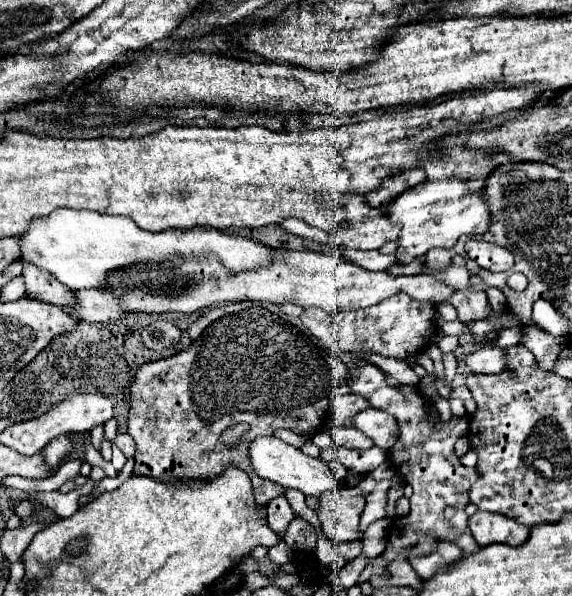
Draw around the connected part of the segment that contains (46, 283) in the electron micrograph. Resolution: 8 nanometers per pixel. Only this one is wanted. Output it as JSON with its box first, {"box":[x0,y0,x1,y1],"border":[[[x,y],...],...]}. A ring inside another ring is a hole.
{"box":[23,263,75,307],"border":[[[31,263],[23,265],[23,281],[27,285],[29,297],[59,307],[75,307],[73,289],[67,289],[67,285],[55,281],[51,273],[43,273],[41,269],[35,269],[35,265]]]}

